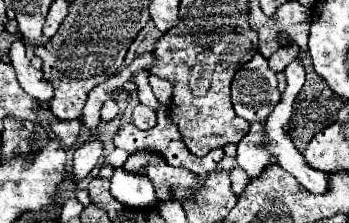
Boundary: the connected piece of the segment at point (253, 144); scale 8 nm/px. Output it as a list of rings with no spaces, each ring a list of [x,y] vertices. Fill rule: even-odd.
[[[252,122],[250,130],[244,134],[244,138],[238,142],[236,156],[224,156],[218,162],[218,170],[234,170],[242,168],[250,178],[256,178],[270,162],[270,154],[262,150],[262,126],[264,122]]]

